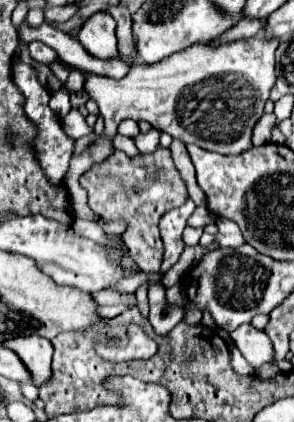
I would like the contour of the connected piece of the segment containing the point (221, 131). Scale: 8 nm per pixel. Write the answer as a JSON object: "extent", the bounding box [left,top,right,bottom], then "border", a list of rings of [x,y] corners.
{"extent":[64,37,278,221],"border":[[[250,37],[234,43],[224,43],[220,47],[210,47],[208,43],[194,45],[156,65],[134,65],[122,79],[80,71],[84,75],[84,91],[88,91],[88,97],[98,103],[106,127],[104,133],[94,139],[92,145],[96,147],[86,149],[78,159],[72,159],[78,161],[78,165],[72,163],[70,171],[64,177],[75,217],[96,221],[87,205],[87,192],[78,185],[78,175],[86,171],[88,165],[100,163],[114,151],[108,137],[116,133],[116,127],[122,119],[144,119],[152,127],[184,143],[194,143],[202,149],[222,155],[238,155],[250,149],[254,125],[264,115],[264,103],[268,101],[270,91],[276,83],[276,47],[278,39],[262,41],[258,37]]]}

